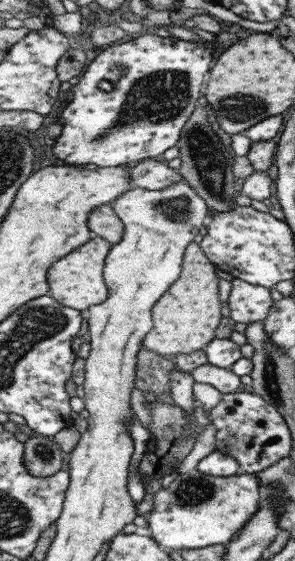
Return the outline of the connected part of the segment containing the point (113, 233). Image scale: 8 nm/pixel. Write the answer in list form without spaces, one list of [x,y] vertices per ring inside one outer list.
[[[108,204],[92,208],[86,218],[86,227],[93,235],[115,244],[122,235],[122,222]]]

